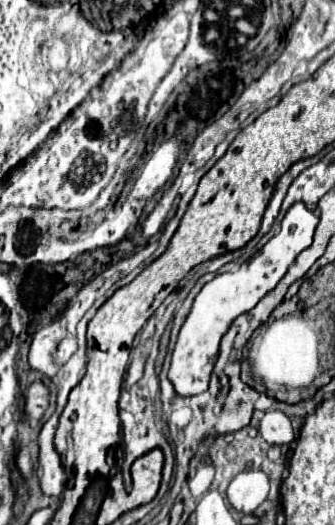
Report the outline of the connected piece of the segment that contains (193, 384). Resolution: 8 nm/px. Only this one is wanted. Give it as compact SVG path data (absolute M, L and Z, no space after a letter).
M300 201L294 203L288 213L282 219L282 229L278 235L274 235L262 249L260 255L254 255L248 263L240 265L234 273L222 273L216 275L210 283L202 287L202 291L196 295L192 309L178 333L178 341L172 351L172 365L168 371L168 379L172 381L174 389L184 395L198 395L208 389L208 379L212 373L212 367L218 357L218 347L222 335L228 331L230 323L250 309L256 307L256 303L276 287L276 283L284 277L288 267L294 263L294 259L312 245L312 235L318 225L318 217Z

